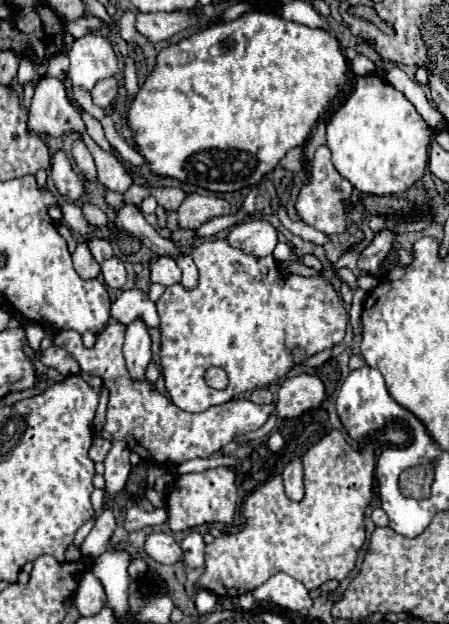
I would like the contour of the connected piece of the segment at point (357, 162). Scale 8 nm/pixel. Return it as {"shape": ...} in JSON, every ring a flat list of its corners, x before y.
{"shape":[[375,72,355,78,353,92,345,100,345,104,331,114,327,122,327,146,333,152,333,166,363,194,385,196,405,192,411,184,415,184,423,176,427,168,429,144,431,144,431,130,425,124,425,120,421,120,419,112,413,108,413,104,405,98,403,92,395,90,387,80,383,80]]}

